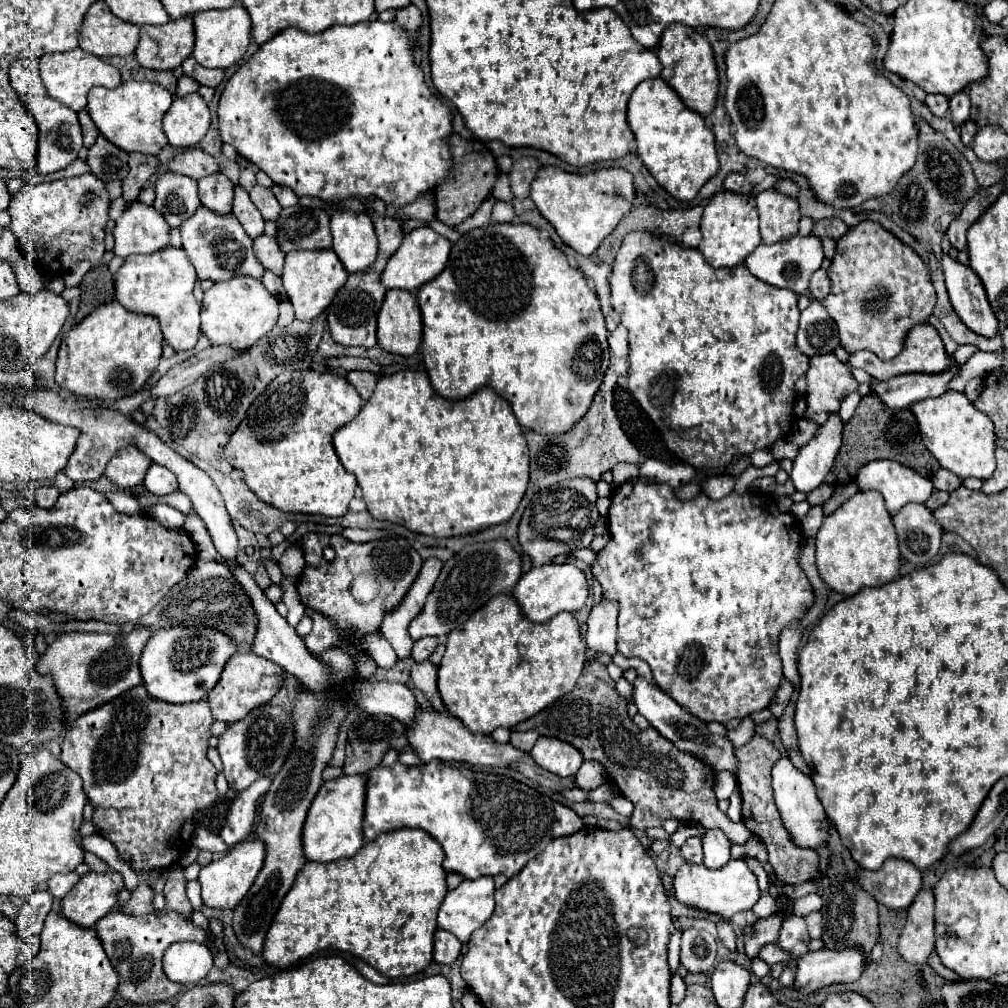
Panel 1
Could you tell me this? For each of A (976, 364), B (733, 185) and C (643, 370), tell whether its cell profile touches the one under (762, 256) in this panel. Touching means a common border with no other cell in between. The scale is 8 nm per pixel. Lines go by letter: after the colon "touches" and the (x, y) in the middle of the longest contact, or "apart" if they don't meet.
A: apart
B: apart
C: touches (767, 282)

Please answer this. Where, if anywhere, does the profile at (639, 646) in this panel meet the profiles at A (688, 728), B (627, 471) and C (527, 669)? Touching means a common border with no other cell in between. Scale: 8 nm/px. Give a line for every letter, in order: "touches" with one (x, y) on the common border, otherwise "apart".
A: touches (679, 703)
B: touches (626, 482)
C: apart

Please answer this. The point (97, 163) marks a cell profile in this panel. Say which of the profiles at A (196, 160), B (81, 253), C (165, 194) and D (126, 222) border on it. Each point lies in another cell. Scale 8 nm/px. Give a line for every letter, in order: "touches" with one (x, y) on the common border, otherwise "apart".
A: apart
B: touches (97, 177)
C: apart
D: apart

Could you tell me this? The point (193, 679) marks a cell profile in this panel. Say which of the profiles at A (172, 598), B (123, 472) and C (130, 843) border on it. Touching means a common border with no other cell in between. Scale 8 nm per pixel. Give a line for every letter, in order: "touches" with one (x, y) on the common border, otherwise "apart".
A: touches (201, 626)
B: apart
C: touches (166, 702)

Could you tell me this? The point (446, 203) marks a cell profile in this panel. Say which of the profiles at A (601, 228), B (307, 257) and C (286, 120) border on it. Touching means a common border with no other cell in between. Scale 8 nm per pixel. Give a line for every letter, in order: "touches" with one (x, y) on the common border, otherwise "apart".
A: apart
B: apart
C: touches (453, 162)

